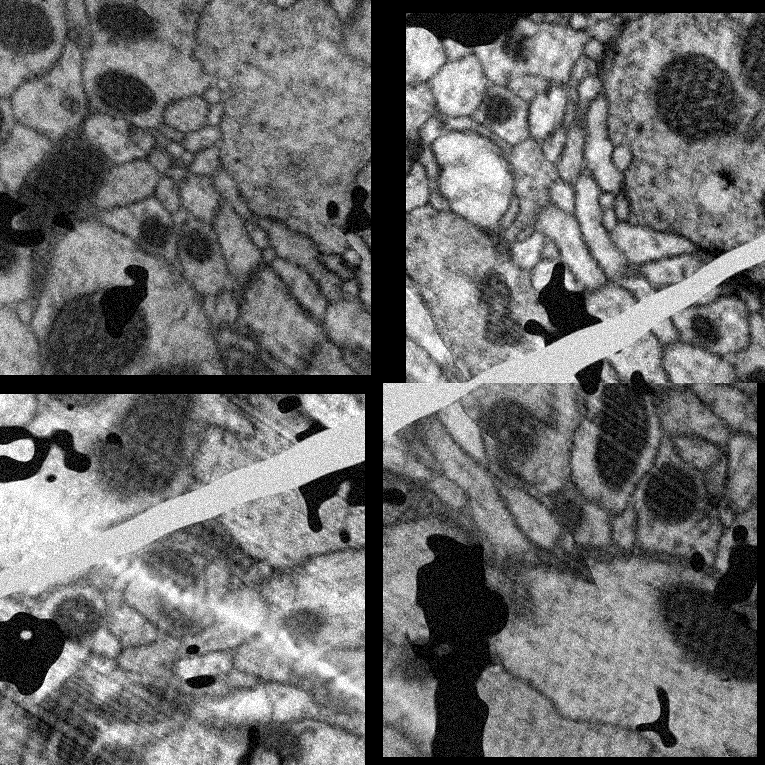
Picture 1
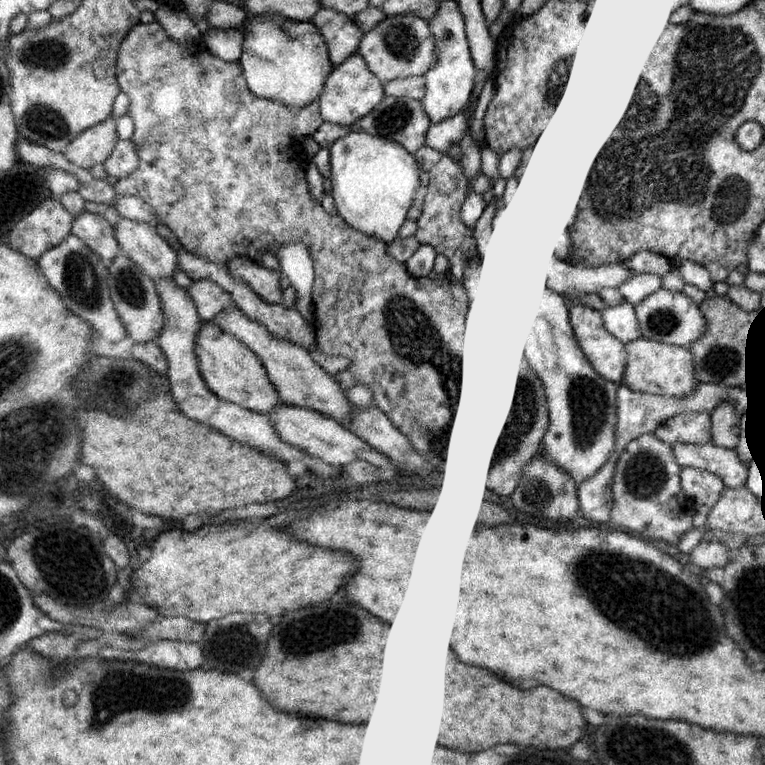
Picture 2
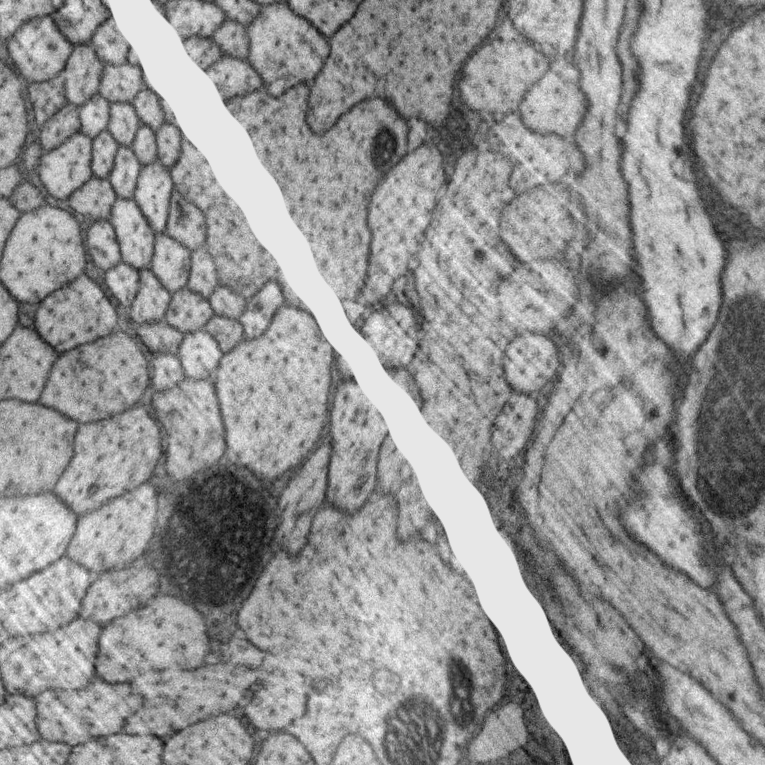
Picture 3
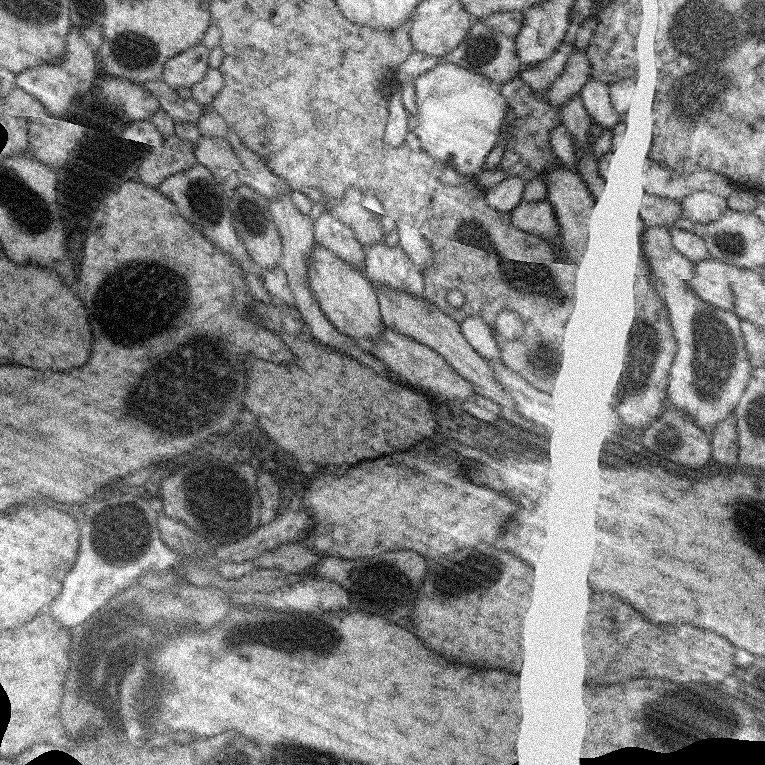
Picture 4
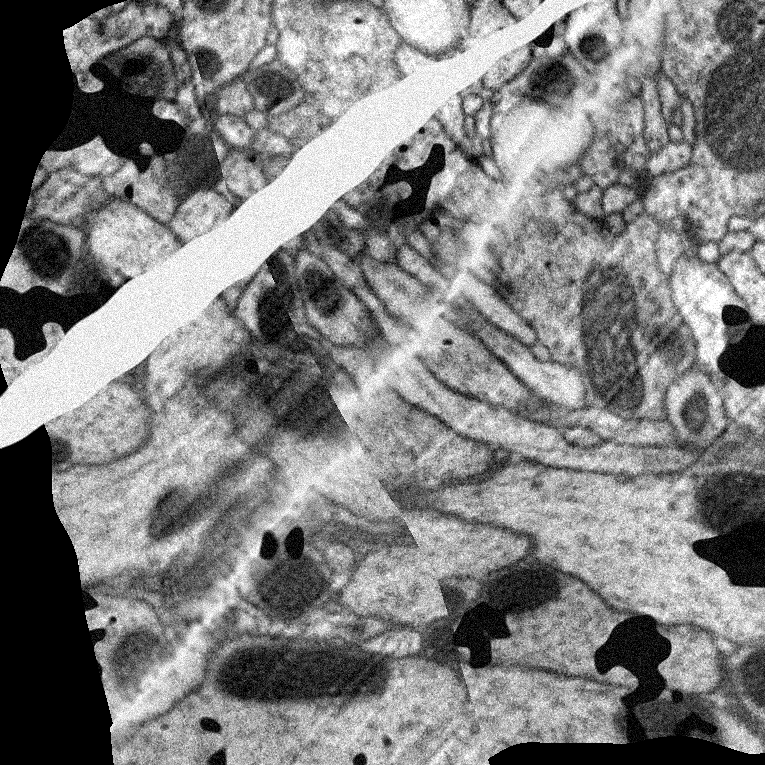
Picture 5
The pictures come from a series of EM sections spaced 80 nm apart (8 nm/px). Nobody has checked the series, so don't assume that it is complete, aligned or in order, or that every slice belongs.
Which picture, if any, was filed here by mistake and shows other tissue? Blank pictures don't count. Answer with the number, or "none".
3

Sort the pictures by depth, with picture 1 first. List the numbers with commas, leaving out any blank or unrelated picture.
1, 4, 2, 5

